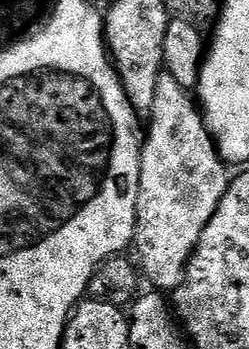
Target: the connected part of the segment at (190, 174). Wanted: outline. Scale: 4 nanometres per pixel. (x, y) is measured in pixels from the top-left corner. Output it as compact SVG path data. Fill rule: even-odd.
M162 73L158 77L158 89L154 92L154 105L151 111L147 112L146 119L148 119L148 135L146 131L140 148L140 184L138 185L138 205L136 206L134 252L136 251L137 256L135 255L135 258L138 260L138 267L142 272L143 278L147 280L147 282L149 279L149 281L153 283L151 286L155 288L157 292L171 293L175 291L176 286L184 276L184 270L188 268L188 258L192 256L192 252L195 251L198 245L198 241L202 235L202 229L206 229L210 217L214 217L214 213L226 193L230 182L230 174L228 175L229 168L226 166L224 160L220 158L220 152L216 149L216 140L213 139L212 132L209 131L208 127L204 124L204 117L197 100L193 98L187 88L180 87L178 81L174 81L174 77L170 77L167 73Z

